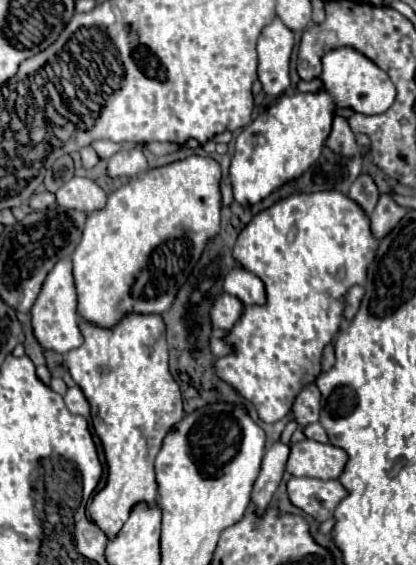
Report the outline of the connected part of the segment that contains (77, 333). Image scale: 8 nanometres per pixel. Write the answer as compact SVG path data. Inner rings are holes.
M61 259L57 265L49 271L41 293L31 309L31 321L33 321L33 331L41 347L57 351L61 355L69 353L71 349L77 349L83 345L81 329L79 329L79 317L75 313L77 297L75 297L75 287L73 287L73 275L71 275L71 259Z

